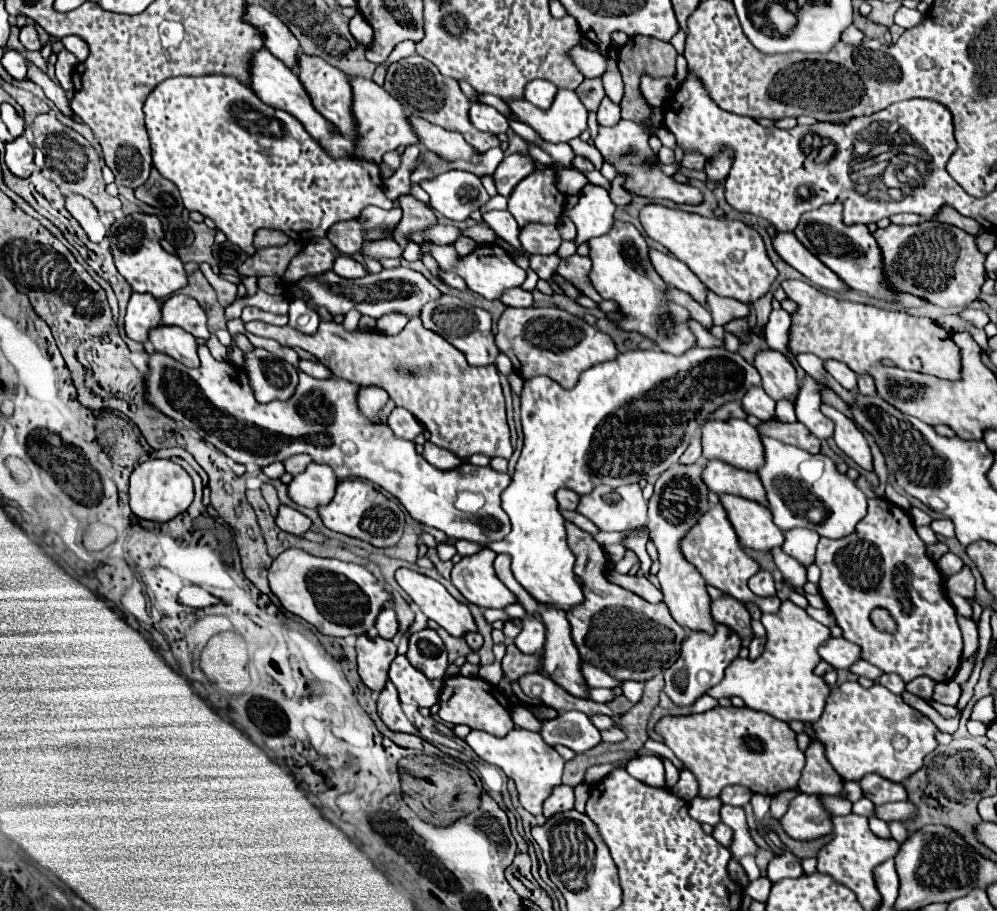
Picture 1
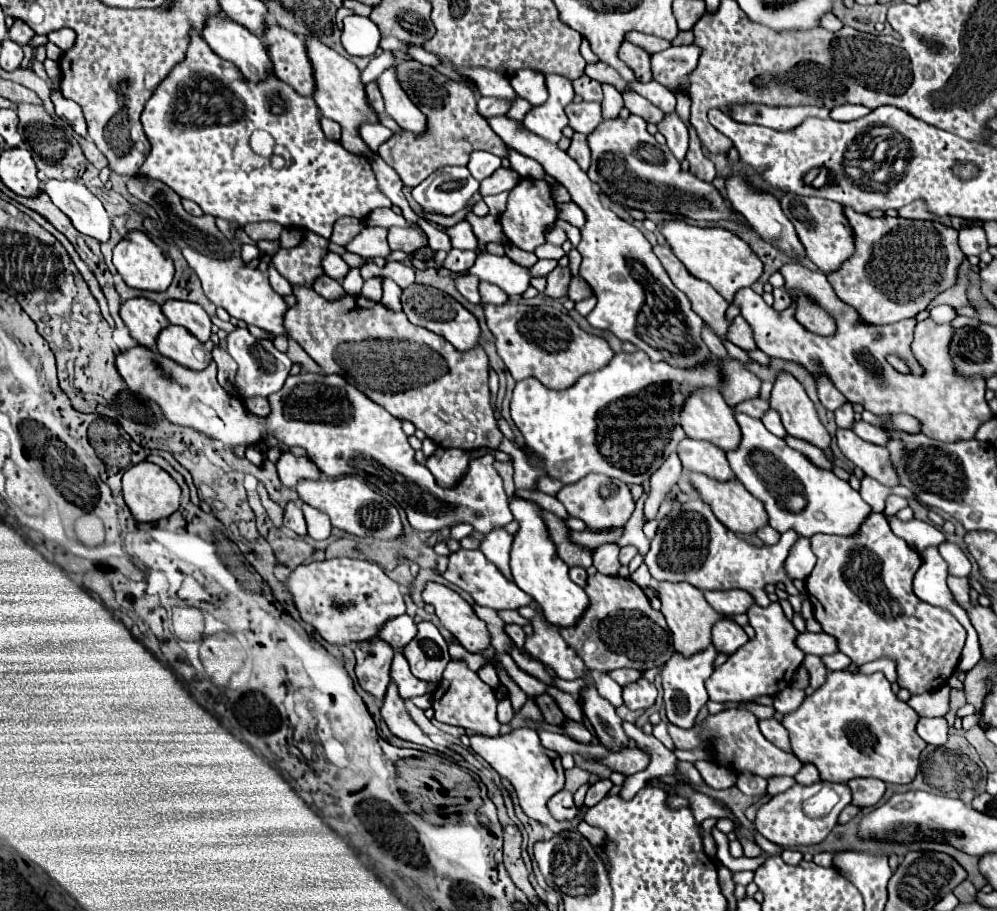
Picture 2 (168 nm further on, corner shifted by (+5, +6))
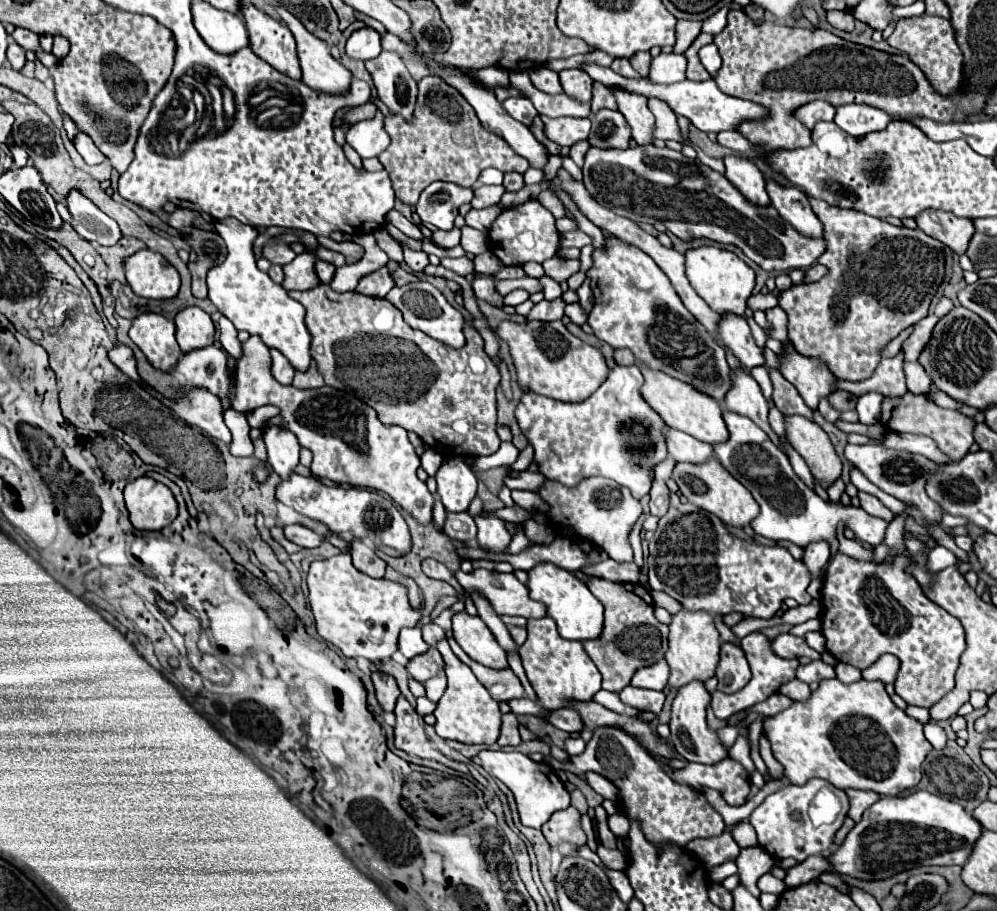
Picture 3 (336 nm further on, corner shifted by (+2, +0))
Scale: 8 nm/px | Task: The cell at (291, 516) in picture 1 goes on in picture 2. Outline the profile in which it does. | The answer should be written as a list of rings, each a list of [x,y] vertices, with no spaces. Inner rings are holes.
[[[287,503],[285,505],[285,513],[283,513],[283,525],[287,529],[291,529],[297,535],[305,535],[307,533],[307,525],[303,521],[303,513],[299,507],[295,507],[295,503]]]

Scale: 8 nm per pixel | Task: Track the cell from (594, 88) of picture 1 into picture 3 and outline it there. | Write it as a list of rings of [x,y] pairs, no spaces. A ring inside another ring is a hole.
[[[594,83],[592,87],[592,111],[600,111],[600,109],[618,109],[616,105],[616,97],[608,87],[602,87],[602,83]]]

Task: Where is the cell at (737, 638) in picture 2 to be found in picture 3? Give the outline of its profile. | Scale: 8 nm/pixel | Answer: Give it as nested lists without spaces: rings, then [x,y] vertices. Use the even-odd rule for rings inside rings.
[[[724,643],[720,651],[720,663],[716,667],[718,691],[736,693],[750,681],[750,667],[744,651],[732,643]]]

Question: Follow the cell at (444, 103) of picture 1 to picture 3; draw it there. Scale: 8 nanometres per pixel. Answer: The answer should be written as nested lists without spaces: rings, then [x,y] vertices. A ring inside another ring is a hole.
[[[428,75],[420,81],[420,93],[412,119],[391,114],[384,117],[384,131],[390,135],[390,145],[378,155],[378,159],[390,175],[396,199],[406,205],[416,205],[424,187],[434,181],[474,187],[480,173],[488,167],[504,173],[524,173],[528,169],[528,161],[510,149],[504,139],[486,131],[470,103],[466,103],[454,87],[436,79],[436,75]]]

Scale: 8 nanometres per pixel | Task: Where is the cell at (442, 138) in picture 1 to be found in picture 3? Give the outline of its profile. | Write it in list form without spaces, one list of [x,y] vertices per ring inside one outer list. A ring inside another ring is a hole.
[[[382,51],[376,59],[370,59],[364,65],[372,75],[380,101],[392,113],[410,119],[418,95],[418,85],[410,77],[402,57],[396,51]]]

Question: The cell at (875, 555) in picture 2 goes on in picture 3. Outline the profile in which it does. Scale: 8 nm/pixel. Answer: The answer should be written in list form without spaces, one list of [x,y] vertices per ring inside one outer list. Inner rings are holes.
[[[894,515],[892,523],[888,525],[884,545],[892,547],[892,563],[870,563],[870,561],[858,561],[846,555],[836,555],[830,561],[828,573],[824,577],[824,589],[822,589],[822,633],[826,637],[826,649],[836,657],[836,661],[848,663],[860,671],[870,667],[874,661],[878,661],[880,655],[892,653],[900,659],[900,669],[894,681],[896,693],[908,703],[918,707],[932,707],[938,703],[948,691],[954,689],[954,673],[958,669],[958,659],[962,651],[966,649],[964,643],[964,631],[958,619],[954,619],[950,613],[946,613],[936,603],[930,603],[926,599],[922,587],[918,587],[918,581],[912,579],[912,575],[906,575],[904,567],[910,563],[910,555],[904,547],[904,517]]]

